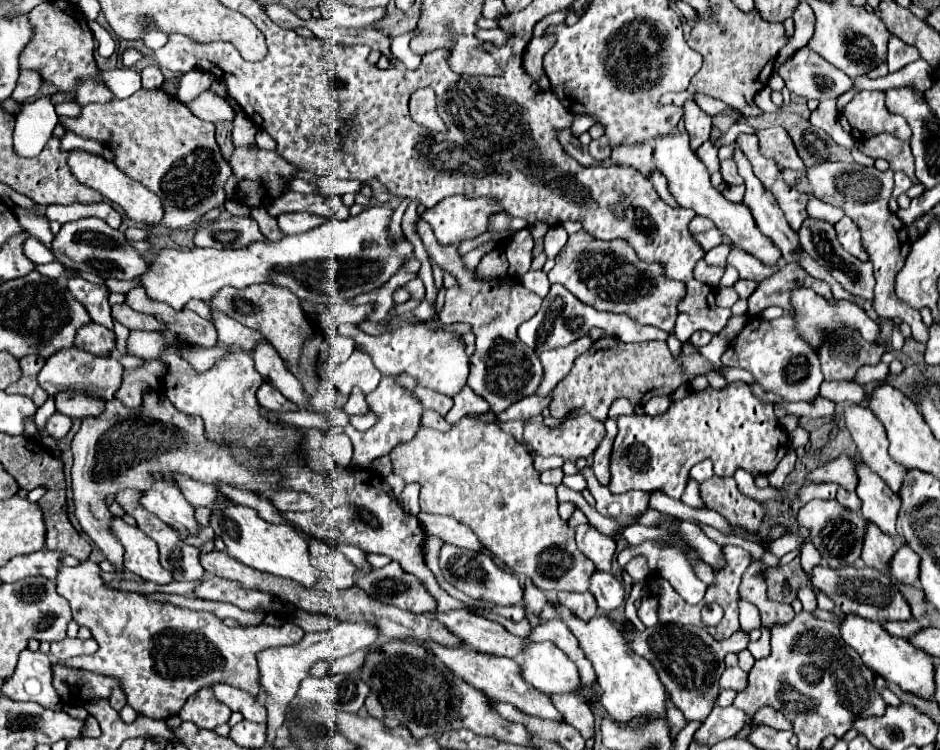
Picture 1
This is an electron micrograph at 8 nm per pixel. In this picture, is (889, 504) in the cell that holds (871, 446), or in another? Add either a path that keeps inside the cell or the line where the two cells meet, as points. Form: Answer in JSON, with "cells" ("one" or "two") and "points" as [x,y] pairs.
{"cells":"two","points":[[857,460],[862,461],[873,473],[878,474],[888,484],[889,489],[894,494],[900,495]]}

